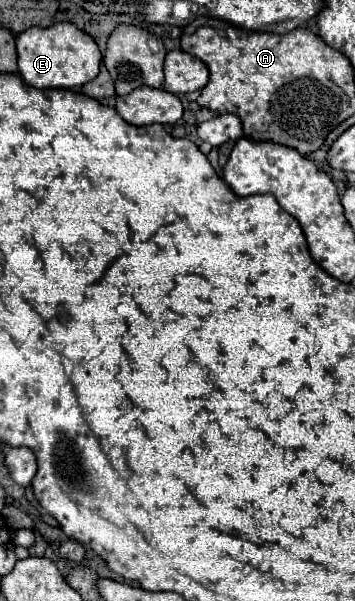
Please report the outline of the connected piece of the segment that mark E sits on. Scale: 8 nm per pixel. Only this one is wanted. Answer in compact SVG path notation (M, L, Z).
M62 21L52 27L34 27L26 29L16 39L18 47L18 71L28 85L36 89L76 89L98 75L102 53L96 41L78 29L70 21Z

